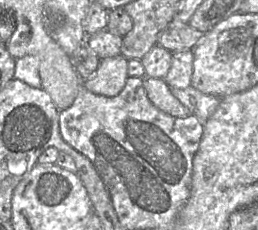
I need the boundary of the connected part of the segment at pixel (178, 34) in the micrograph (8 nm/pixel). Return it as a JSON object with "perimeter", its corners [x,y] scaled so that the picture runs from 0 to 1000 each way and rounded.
{"perimeter":[[[667,83],[620,148],[612,196],[663,230],[748,217],[791,148],[744,122],[729,100]]]}

